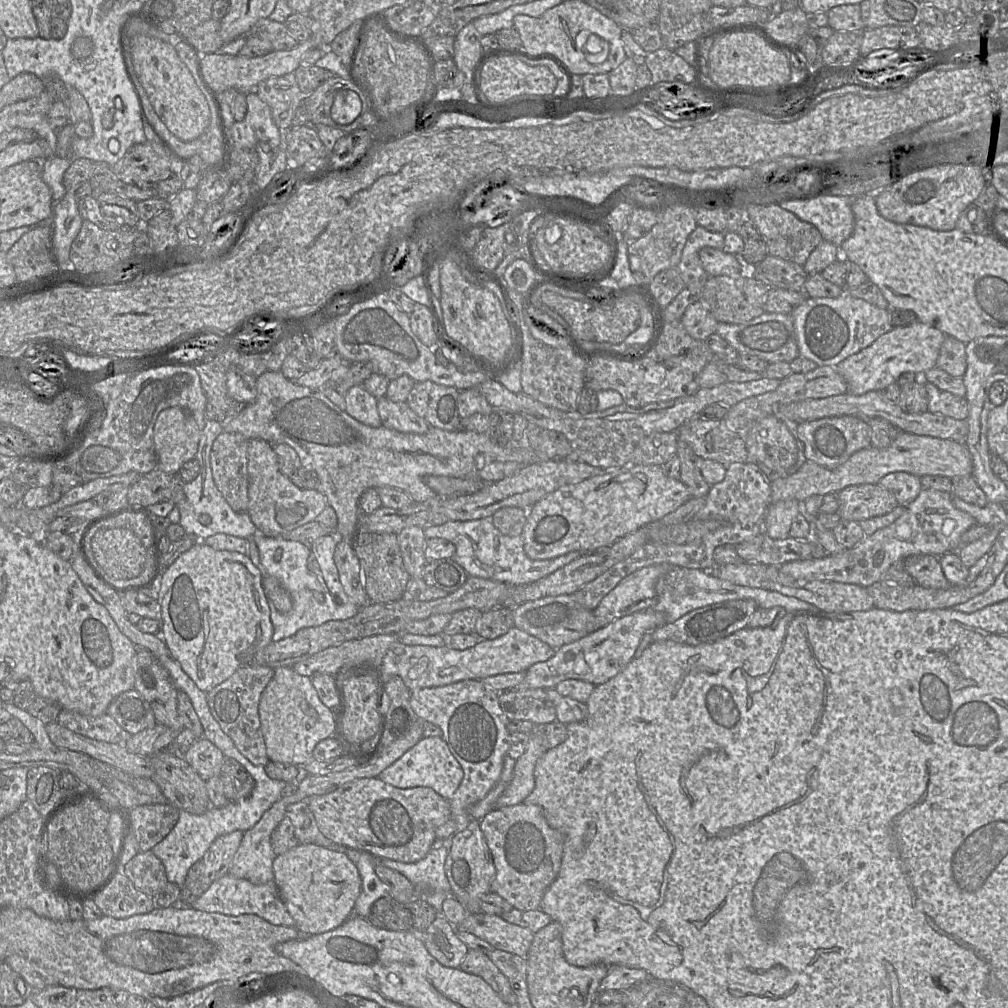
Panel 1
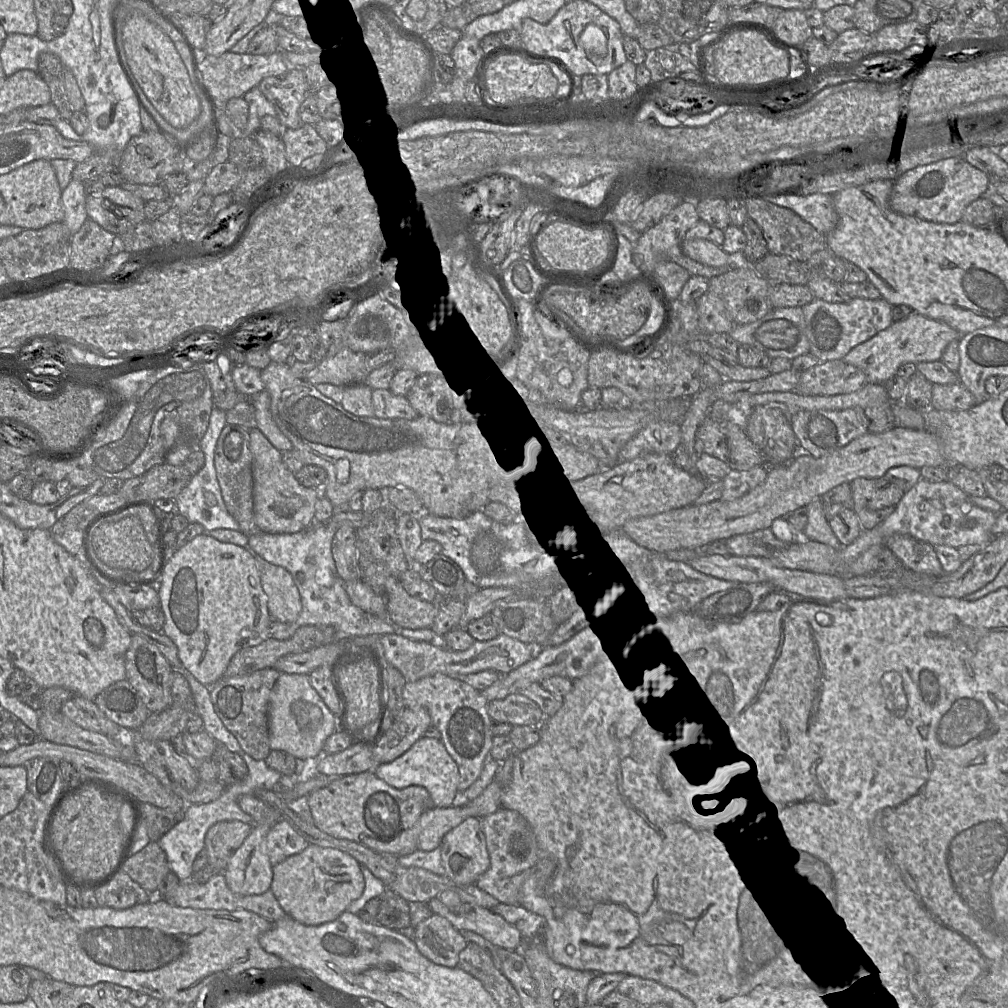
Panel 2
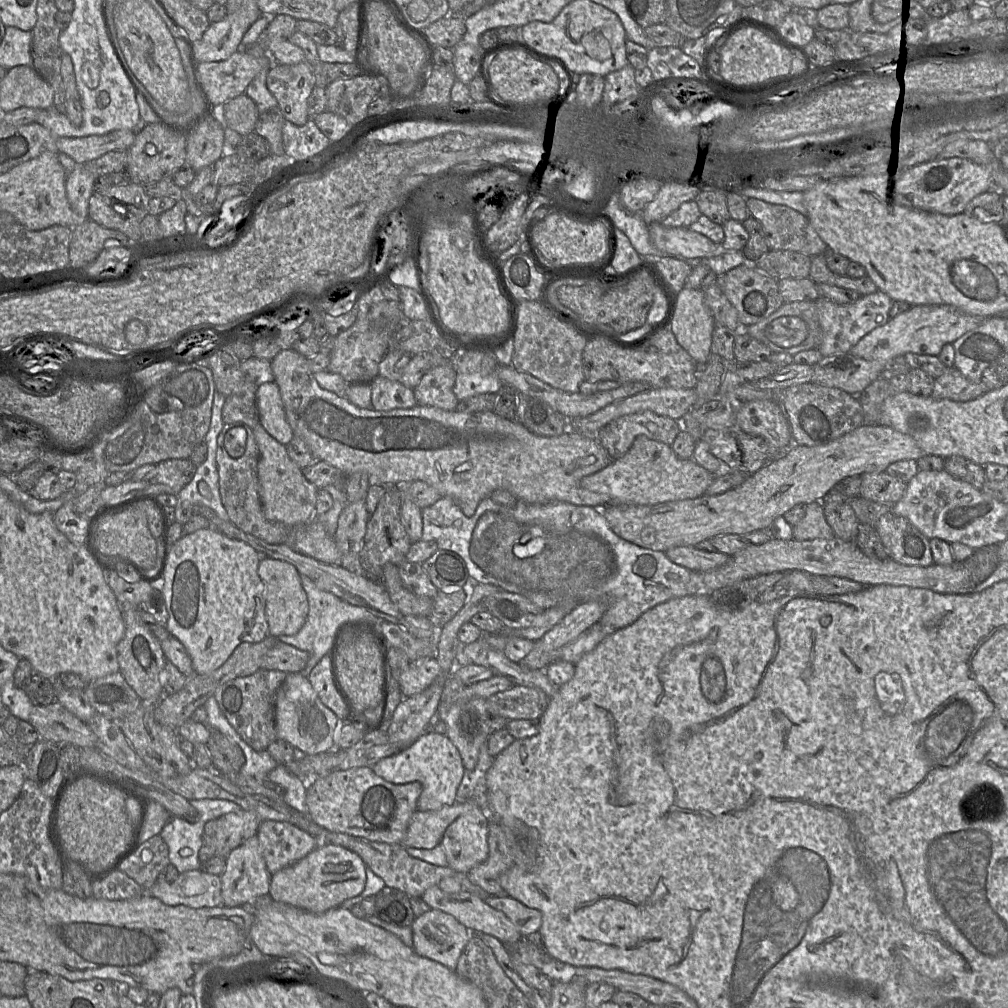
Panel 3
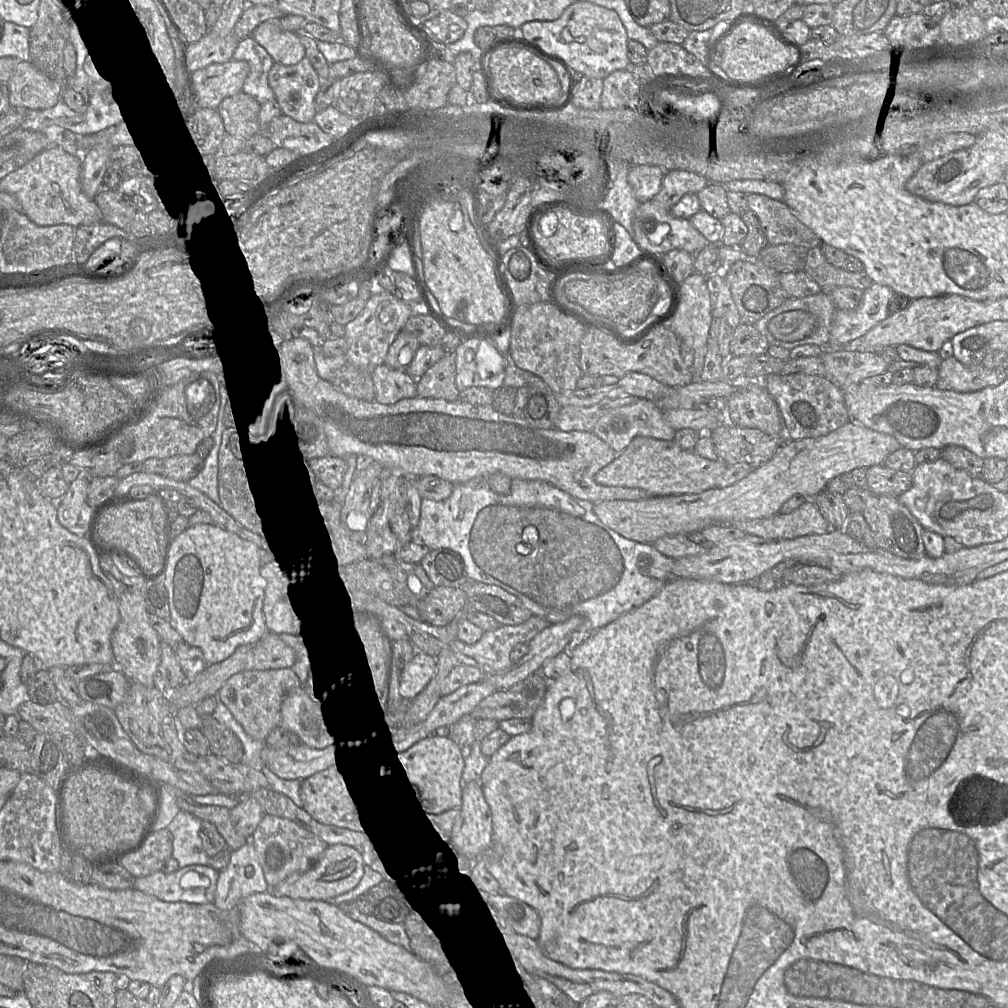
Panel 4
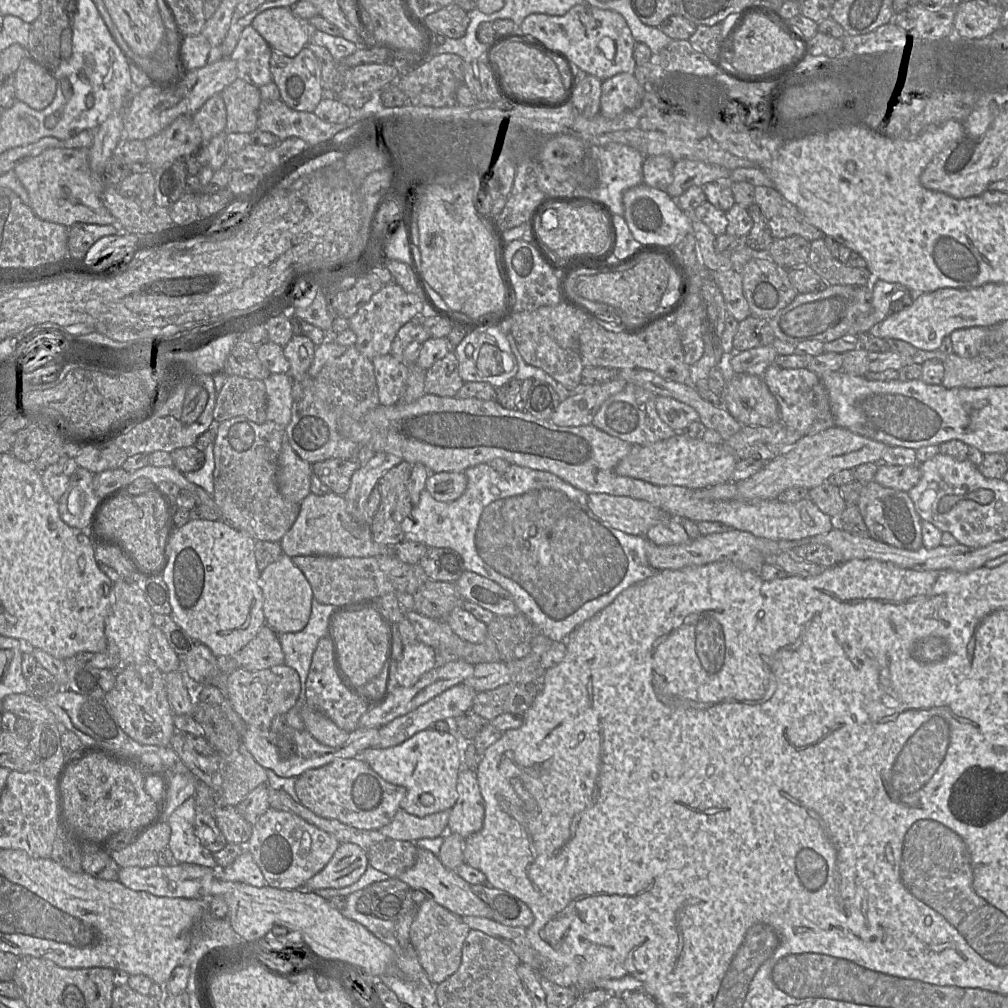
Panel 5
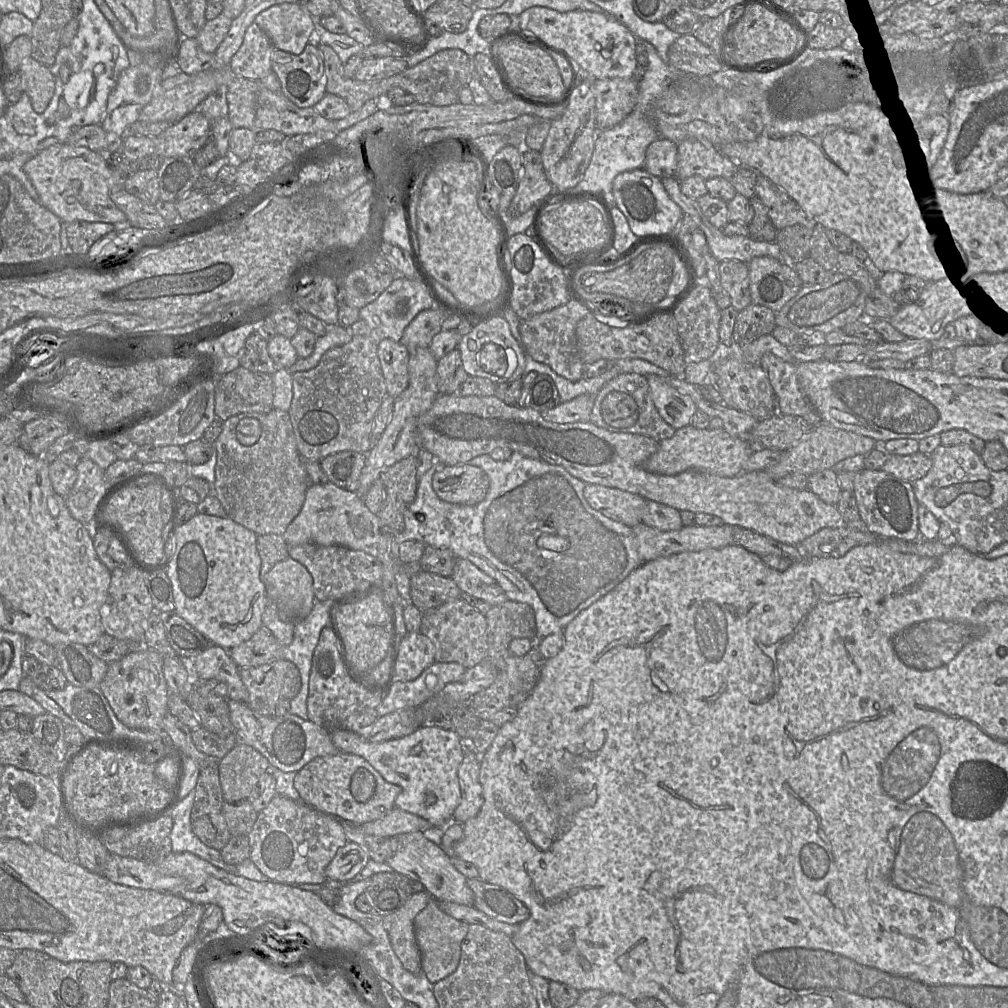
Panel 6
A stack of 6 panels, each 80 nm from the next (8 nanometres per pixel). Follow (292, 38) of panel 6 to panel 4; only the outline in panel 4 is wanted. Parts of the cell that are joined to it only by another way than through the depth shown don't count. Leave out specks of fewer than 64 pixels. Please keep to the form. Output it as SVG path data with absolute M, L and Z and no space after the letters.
M279 18L266 20L252 32L253 38L269 53L274 62L293 65L305 57L299 33L283 30Z

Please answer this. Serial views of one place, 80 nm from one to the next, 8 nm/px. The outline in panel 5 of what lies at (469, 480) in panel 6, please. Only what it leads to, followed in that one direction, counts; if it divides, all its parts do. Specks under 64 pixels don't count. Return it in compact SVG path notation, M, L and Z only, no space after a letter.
M465 472L430 473L425 489L440 502L457 500L466 490L467 478Z

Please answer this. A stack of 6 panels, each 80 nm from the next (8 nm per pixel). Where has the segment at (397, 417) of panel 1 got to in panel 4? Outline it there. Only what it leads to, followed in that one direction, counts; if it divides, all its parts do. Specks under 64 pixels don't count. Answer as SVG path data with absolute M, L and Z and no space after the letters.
M385 363L372 372L375 387L375 401L380 404L394 404L404 398L414 398L416 381L407 371L393 369Z

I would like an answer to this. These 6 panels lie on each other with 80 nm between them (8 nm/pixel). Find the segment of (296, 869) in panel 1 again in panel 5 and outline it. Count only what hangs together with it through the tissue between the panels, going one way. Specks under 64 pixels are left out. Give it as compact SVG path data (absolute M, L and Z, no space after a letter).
M341 843L327 865L296 890L313 892L323 888L350 886L359 880L367 866L367 856L358 845Z

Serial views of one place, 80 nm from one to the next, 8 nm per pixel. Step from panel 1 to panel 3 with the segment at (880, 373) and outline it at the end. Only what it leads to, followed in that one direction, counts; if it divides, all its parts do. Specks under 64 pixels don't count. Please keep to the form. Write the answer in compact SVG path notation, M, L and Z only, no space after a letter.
M918 305L865 335L851 348L849 353L857 358L876 361L886 366L897 356L906 353L939 356L944 345L953 343L966 332L976 328L986 318L967 314L949 305Z

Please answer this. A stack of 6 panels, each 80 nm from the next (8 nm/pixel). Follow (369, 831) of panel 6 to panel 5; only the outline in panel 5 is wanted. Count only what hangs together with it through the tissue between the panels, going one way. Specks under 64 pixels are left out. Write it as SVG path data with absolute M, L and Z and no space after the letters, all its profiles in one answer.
M399 809L392 821L379 829L380 833L395 840L416 842L424 838L435 838L448 832L450 810L425 817L417 817Z

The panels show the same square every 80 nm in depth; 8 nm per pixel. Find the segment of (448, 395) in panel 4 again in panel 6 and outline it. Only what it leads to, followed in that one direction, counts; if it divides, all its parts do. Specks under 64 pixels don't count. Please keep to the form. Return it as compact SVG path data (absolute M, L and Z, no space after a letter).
M458 349L449 352L438 360L436 379L439 394L455 394L467 378L468 374L463 368Z

